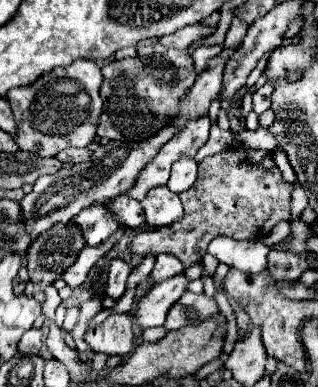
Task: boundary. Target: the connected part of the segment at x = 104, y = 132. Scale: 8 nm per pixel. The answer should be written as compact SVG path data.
M167 49L163 55L111 61L103 67L103 115L97 127L99 137L119 141L143 141L169 125L179 113L179 101L189 95L197 79L193 57L187 51Z

